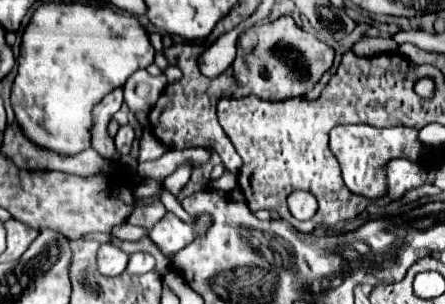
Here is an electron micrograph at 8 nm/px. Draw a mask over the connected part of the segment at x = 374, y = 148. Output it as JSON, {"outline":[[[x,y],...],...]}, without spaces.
{"outline":[[[341,125],[331,131],[331,151],[337,157],[343,181],[355,195],[363,195],[369,199],[379,199],[387,193],[387,163],[397,157],[405,157],[411,161],[423,161],[429,153],[417,139],[417,131],[409,127],[391,127],[377,129],[371,125]]]}

